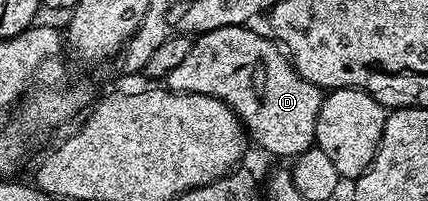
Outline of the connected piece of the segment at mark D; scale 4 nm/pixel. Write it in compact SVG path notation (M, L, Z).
M234 24L198 33L189 54L173 66L165 84L173 92L205 94L225 102L239 116L254 147L264 148L271 156L294 158L315 144L317 114L325 92L297 74L295 65L270 35L262 36L253 29Z

